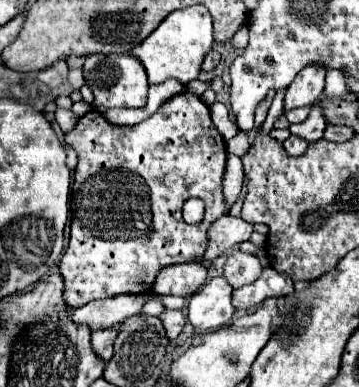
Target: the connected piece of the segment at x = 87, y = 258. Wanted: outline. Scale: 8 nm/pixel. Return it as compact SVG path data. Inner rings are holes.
M179 93L171 99L167 99L167 103L163 103L159 107L159 111L155 115L151 115L151 119L145 119L143 123L137 123L133 127L119 127L119 125L111 125L97 109L85 113L75 129L71 129L69 133L65 133L65 143L71 145L77 151L79 163L75 169L75 181L71 187L71 241L67 251L63 253L61 261L59 261L59 269L61 275L65 279L65 299L67 303L75 309L75 307L83 307L85 303L93 301L93 299L107 299L107 297L117 297L117 295L145 295L153 289L155 277L157 273L167 267L167 265L177 265L177 263L191 263L191 261L201 261L203 259L203 251L207 249L207 237L205 231L207 227L227 211L227 201L223 197L223 173L225 173L225 159L227 159L227 151L225 151L225 141L221 137L221 133L215 129L211 115L209 115L209 107L201 101L201 97L193 95L193 93ZM191 197L199 197L205 203L205 217L199 225L187 225L181 217L181 207L187 199Z

